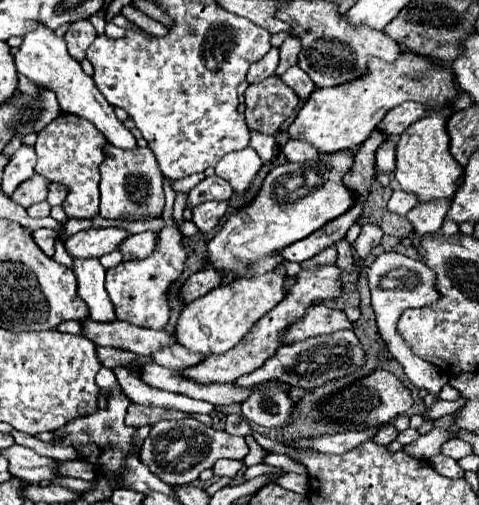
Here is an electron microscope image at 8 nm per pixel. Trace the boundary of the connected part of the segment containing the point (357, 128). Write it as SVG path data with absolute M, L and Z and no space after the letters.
M404 50L396 62L384 62L378 58L368 58L368 70L364 78L356 82L346 82L344 86L316 88L310 100L304 102L296 120L292 122L288 136L312 144L318 152L336 152L336 150L354 150L358 148L384 114L406 100L422 102L430 112L408 126L398 140L396 148L396 182L402 190L412 192L420 202L436 198L452 198L456 192L456 180L462 174L462 166L452 158L448 150L448 130L446 122L452 116L452 98L456 98L458 88L454 88L456 78L450 66L444 66L436 60L412 54Z

